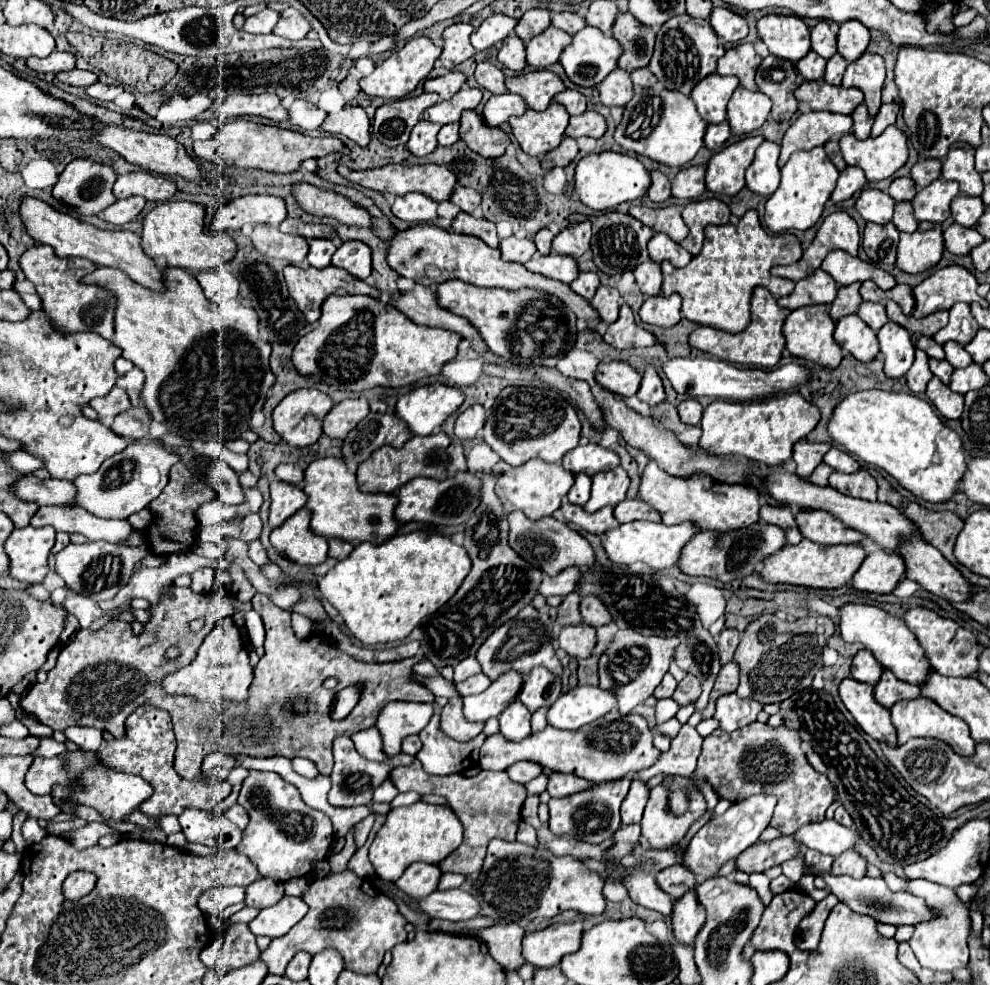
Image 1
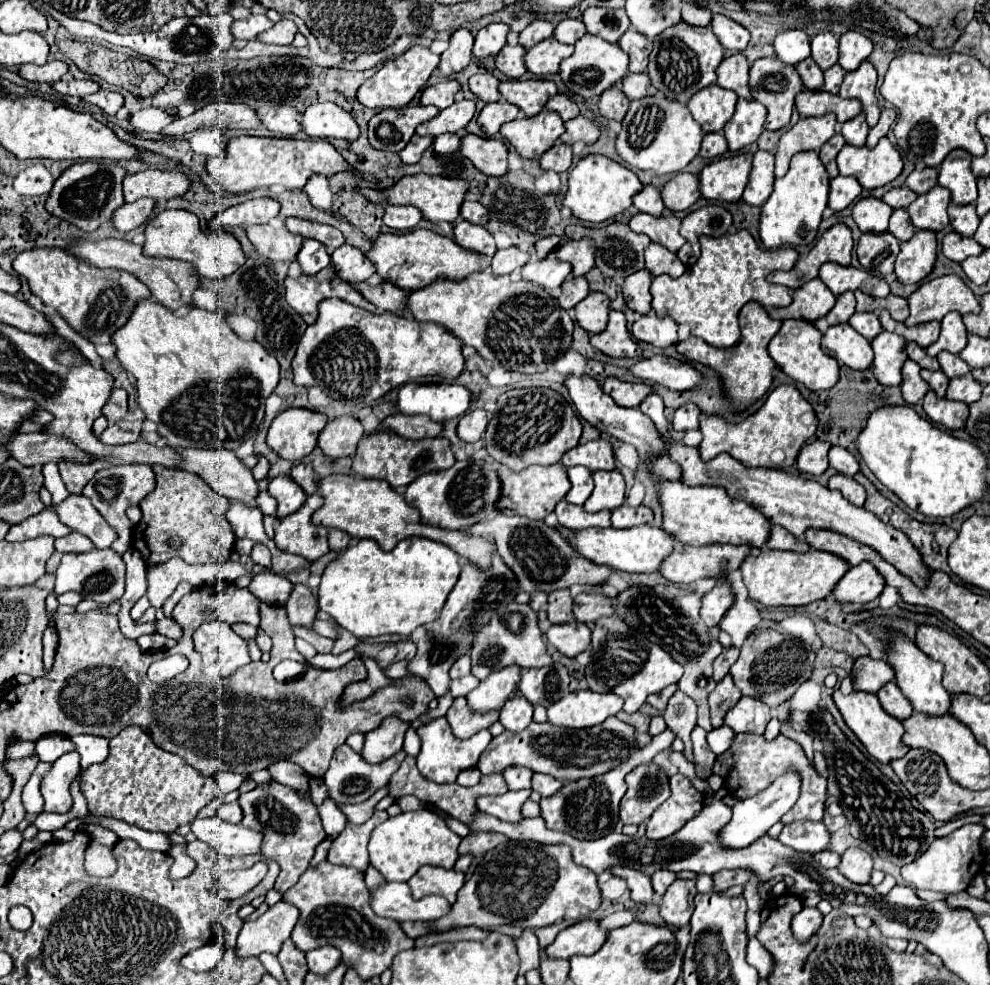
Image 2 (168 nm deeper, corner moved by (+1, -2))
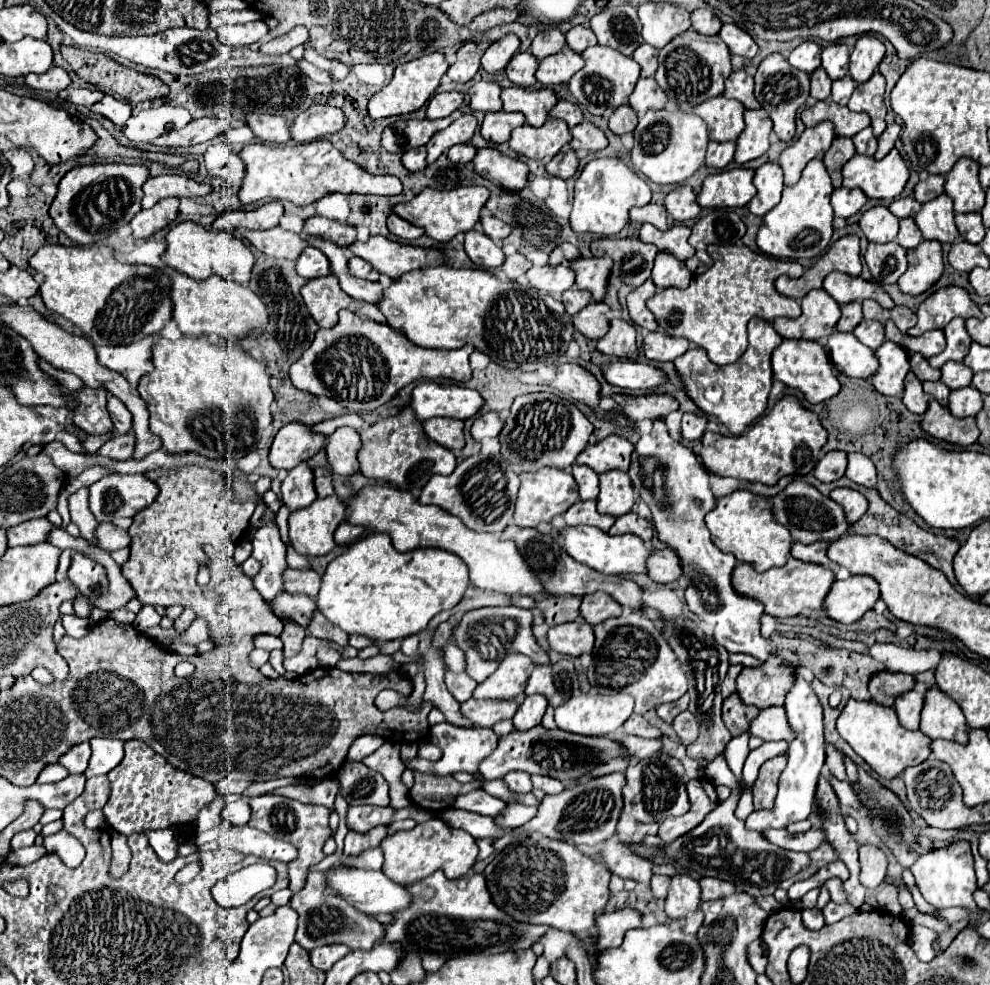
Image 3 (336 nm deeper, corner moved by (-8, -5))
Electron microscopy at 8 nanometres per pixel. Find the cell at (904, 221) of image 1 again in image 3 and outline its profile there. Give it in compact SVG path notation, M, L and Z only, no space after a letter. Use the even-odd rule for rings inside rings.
M906 217L900 221L900 233L896 237L896 241L904 247L904 249L914 249L916 245L920 245L922 241L922 233L916 225L916 221L912 217Z

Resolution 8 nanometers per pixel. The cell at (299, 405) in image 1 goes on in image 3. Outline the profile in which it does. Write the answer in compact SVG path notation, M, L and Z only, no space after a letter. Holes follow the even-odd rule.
M304 423L284 425L270 447L270 463L276 469L292 469L312 459L326 443L326 435L314 433Z

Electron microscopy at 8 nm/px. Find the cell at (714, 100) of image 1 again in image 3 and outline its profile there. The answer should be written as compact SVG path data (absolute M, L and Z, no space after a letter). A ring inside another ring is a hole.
M724 95L706 99L694 107L694 113L706 121L708 137L718 143L736 141L744 129L744 105Z

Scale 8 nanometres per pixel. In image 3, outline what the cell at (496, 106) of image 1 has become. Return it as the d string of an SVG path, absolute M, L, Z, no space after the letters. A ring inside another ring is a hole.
M506 111L486 113L480 133L490 143L504 143L510 139L512 129L516 129L524 123L526 123L526 119L522 113L506 113Z

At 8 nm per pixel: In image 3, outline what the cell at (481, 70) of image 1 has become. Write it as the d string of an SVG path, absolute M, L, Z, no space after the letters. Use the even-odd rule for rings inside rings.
M478 81L468 91L470 107L474 111L484 111L484 113L500 111L502 109L500 93L502 93L502 87L498 83L494 83L494 81Z

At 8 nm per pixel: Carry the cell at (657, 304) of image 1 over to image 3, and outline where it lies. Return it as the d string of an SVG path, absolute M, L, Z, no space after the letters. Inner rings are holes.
M650 331L644 335L642 351L648 359L654 361L674 361L690 349L690 341L682 337L668 337L662 331Z

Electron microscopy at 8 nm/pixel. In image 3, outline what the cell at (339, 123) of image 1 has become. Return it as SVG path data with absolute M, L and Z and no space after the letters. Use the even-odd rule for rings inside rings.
M312 105L296 117L296 121L290 127L290 133L296 143L308 143L332 135L344 129L344 125L346 115L342 109L332 105Z

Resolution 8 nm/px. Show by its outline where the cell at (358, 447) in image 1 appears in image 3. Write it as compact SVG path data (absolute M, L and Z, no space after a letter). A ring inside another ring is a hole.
M434 417L434 419L426 419L422 423L422 427L424 427L426 435L430 439L434 439L436 443L440 443L442 447L448 447L452 451L464 447L464 433L462 433L464 423L458 419Z

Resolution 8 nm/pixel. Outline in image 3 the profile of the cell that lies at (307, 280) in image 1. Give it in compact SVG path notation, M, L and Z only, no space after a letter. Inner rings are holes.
M326 275L320 279L310 279L302 289L302 299L318 323L318 327L334 327L340 309L350 309L360 317L384 323L384 315L378 305L352 299L348 293L340 289L336 275Z

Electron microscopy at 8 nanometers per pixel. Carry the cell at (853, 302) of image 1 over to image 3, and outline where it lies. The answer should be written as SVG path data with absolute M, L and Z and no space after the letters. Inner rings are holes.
M858 301L846 303L846 305L842 305L840 309L842 309L842 317L840 317L840 321L836 323L836 329L838 329L838 331L852 331L852 329L864 319L864 315L862 315L862 305L860 305Z

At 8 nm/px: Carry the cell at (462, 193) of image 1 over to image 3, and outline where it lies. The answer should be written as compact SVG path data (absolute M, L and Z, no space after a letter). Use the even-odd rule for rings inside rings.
M480 217L482 231L492 239L504 239L510 233L510 227L496 217Z

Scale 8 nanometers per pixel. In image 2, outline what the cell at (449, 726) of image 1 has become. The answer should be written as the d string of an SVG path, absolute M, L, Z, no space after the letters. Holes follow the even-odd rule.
M461 696L461 698L453 700L453 704L447 710L445 718L451 724L451 730L453 730L453 734L457 734L457 738L469 738L475 732L485 730L493 722L497 722L499 720L499 712L497 710L491 710L491 712L485 712L485 714L473 712L473 710L469 710L467 700Z

